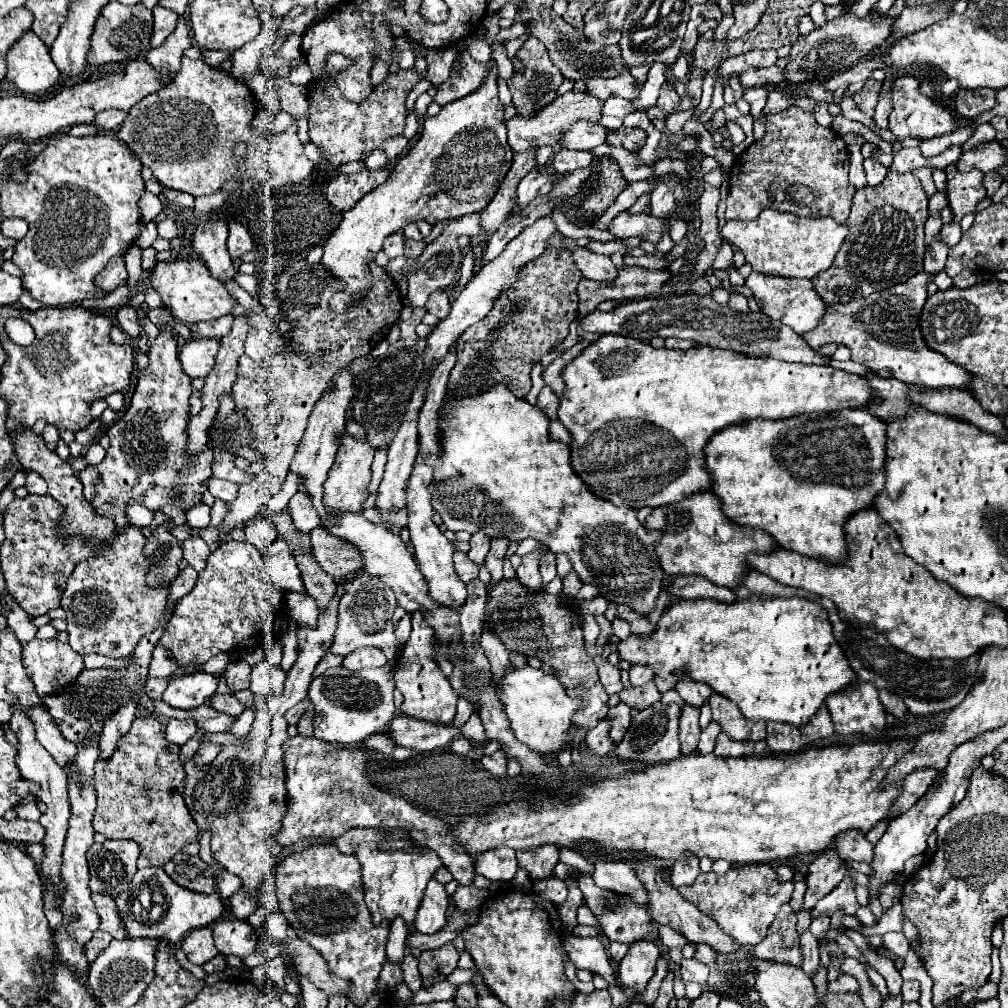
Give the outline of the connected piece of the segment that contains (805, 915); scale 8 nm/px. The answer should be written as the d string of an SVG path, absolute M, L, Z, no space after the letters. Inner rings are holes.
M828 849L822 855L818 855L808 865L808 877L806 877L806 893L804 893L804 905L796 911L798 917L798 933L802 935L812 921L812 909L818 899L828 895L844 877L846 877L846 865L836 855L836 849Z

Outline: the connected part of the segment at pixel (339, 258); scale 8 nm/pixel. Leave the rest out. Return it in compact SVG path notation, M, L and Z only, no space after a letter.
M492 67L480 91L450 103L436 117L428 117L418 143L408 155L396 161L390 177L342 215L340 225L324 245L322 257L322 265L330 267L346 285L342 293L332 297L332 311L340 313L348 303L364 297L372 283L368 263L382 249L386 235L392 235L406 223L418 219L424 219L430 225L444 219L460 219L468 213L482 211L492 201L514 155L506 139L504 119L500 119L502 103L498 99L496 75L498 71Z

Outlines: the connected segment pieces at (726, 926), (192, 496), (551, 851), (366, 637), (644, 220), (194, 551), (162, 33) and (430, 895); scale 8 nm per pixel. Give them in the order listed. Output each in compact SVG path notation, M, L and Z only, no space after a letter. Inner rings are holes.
M736 865L726 875L718 877L714 871L700 873L692 885L678 887L678 893L694 903L700 911L712 917L718 927L734 939L736 945L756 945L764 939L780 903L788 903L794 891L792 881L778 881L774 865Z
M162 329L148 359L148 367L138 373L130 407L106 431L110 437L110 449L106 451L104 461L100 465L88 465L76 473L84 487L84 499L92 505L92 511L116 521L118 529L128 525L126 507L130 503L140 503L156 513L178 497L178 507L188 511L202 503L202 493L212 477L212 449L206 447L206 451L202 449L196 457L188 453L186 429L190 419L188 399L192 395L192 385L178 361L178 339L168 329Z
M552 845L538 847L538 851L516 851L518 867L528 871L532 881L548 879L554 875L554 865L560 861L560 851Z
M364 573L360 575L360 579L356 579L356 583L348 583L348 591L340 599L338 629L336 629L330 651L336 655L348 655L358 647L376 647L384 651L388 661L396 661L402 649L402 643L396 639L394 625L392 625L392 615L396 605L398 603L394 593L390 591L390 587L384 587L380 579L372 579Z
M628 211L616 215L612 223L608 225L608 231L616 239L630 239L630 237L642 237L652 243L658 243L662 237L662 231L668 229L668 225L662 219L656 219L652 215L632 215Z
M190 537L182 543L182 551L184 551L184 559L196 569L202 571L206 567L206 559L210 555L210 547L206 545L206 541L202 537Z
M154 9L152 13L154 13L154 31L150 37L150 47L158 47L174 31L178 15L168 9Z
M432 879L426 887L420 911L416 915L416 931L418 933L438 933L446 925L446 909L448 909L448 897L444 891L444 885L436 883Z

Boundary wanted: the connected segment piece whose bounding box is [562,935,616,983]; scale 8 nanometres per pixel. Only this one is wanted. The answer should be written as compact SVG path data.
M564 935L562 947L568 953L570 961L576 963L578 969L588 969L592 973L600 973L608 983L614 983L614 969L606 955L606 947L596 939L576 939L574 935Z

